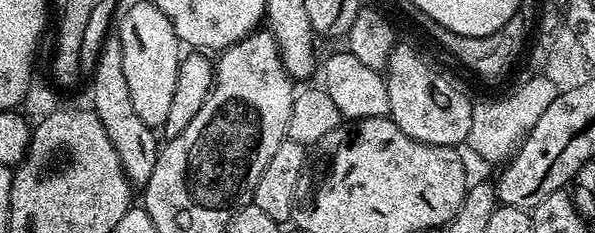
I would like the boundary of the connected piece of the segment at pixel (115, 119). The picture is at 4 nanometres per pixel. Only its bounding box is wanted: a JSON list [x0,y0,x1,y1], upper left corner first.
[90,36,160,187]

